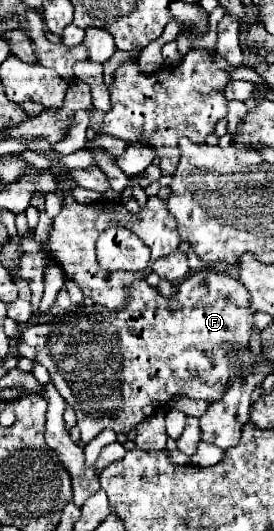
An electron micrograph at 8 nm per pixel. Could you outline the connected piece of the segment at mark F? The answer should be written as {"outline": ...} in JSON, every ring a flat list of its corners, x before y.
{"outline":[[198,271,182,279,182,285,176,287,172,297,162,297,146,281,132,283,128,293,130,297,124,309,110,311,98,305,76,305,64,315,58,315,56,321,32,325,20,333,18,353,26,359,36,359,48,369,52,383,76,411,82,445,105,428,114,433,130,433,140,419,154,415,176,395,188,395,190,399,208,403,222,399,222,391,230,385,230,363,234,361,230,347,248,347,250,335,256,329,246,287,216,271]]}

